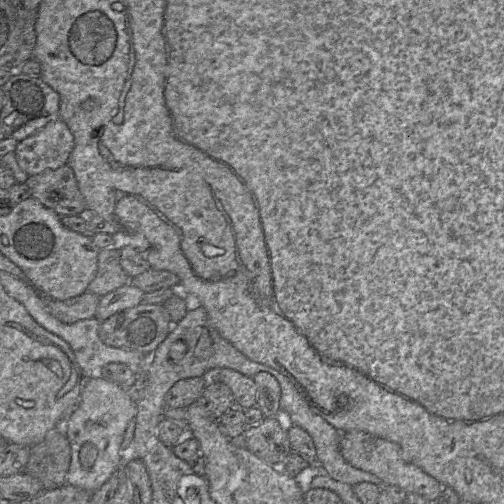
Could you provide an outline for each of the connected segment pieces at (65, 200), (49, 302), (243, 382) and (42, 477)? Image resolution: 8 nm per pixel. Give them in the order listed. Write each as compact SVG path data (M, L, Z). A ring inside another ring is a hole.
M69 164L30 175L25 183L32 197L60 216L79 215L86 207L74 171Z
M85 291L67 300L55 300L45 294L42 294L42 299L55 318L63 323L72 324L95 317L100 297L90 291Z
M214 368L208 370L202 377L208 382L221 382L232 391L235 405L241 409L256 406L257 386L253 377L245 376L229 368Z
M53 429L43 441L29 448L29 460L24 472L37 478L44 490L55 489L67 484L70 461L71 447L66 434Z

